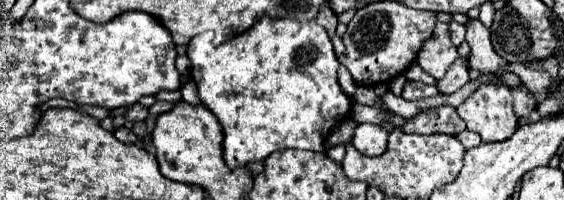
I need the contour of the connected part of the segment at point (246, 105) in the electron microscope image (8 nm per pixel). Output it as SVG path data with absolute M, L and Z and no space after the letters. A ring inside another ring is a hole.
M261 18L257 20L257 24L253 24L253 28L249 28L247 32L231 38L229 42L221 44L221 46L213 46L205 36L195 36L189 46L187 46L187 56L191 60L191 78L197 82L197 88L199 88L199 98L201 102L217 116L221 128L223 128L223 134L225 134L225 140L223 140L223 158L225 158L225 164L229 168L241 168L241 166L247 166L249 162L259 162L259 160L265 160L271 152L275 150L285 150L285 148L301 148L301 150L315 150L315 152L325 152L325 138L327 134L331 132L331 128L343 120L349 118L349 112L351 112L351 106L353 106L353 100L351 96L347 96L339 84L339 78L337 78L337 68L339 68L339 62L337 62L337 56L333 52L333 44L325 32L323 26L319 26L315 20L293 20L293 18Z

